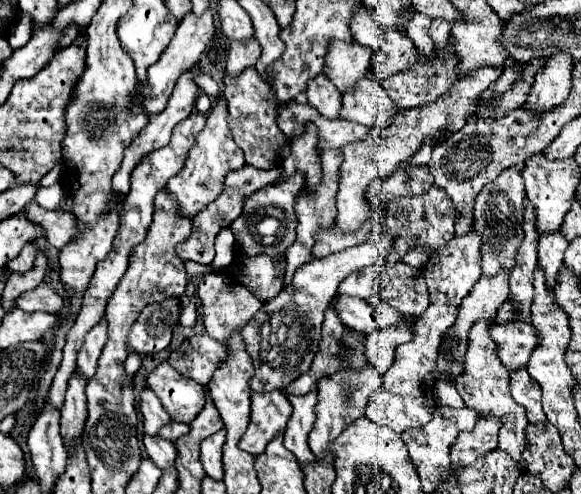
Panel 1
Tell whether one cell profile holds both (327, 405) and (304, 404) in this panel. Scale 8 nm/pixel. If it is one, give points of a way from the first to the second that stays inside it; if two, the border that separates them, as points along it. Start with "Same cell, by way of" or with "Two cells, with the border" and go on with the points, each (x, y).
Two cells, with the border (316, 458), (316, 455), (312, 454), (311, 448), (308, 446), (308, 436), (313, 430), (316, 421), (317, 389)

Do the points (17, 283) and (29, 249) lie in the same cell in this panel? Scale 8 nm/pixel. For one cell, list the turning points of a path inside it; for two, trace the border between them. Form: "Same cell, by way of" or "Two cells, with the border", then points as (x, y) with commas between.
Two cells, with the border (8, 273), (26, 273), (27, 271), (30, 271), (33, 268), (36, 252), (38, 250)

